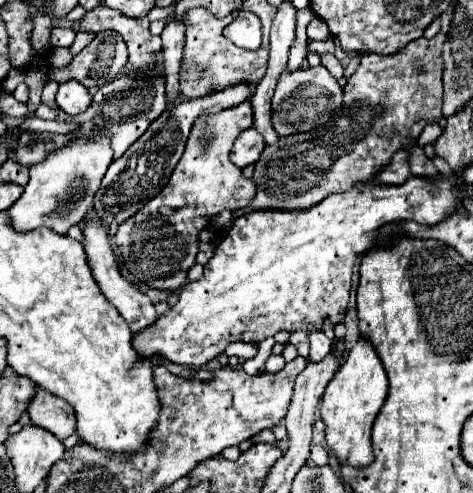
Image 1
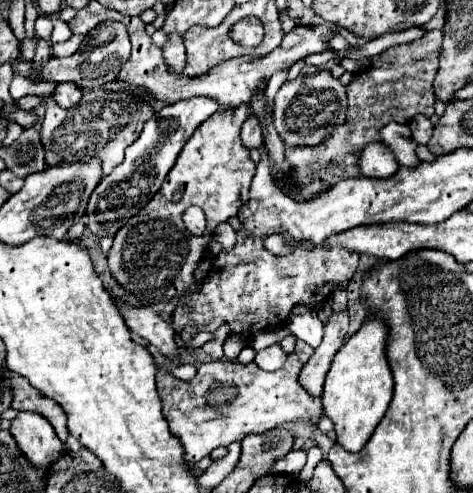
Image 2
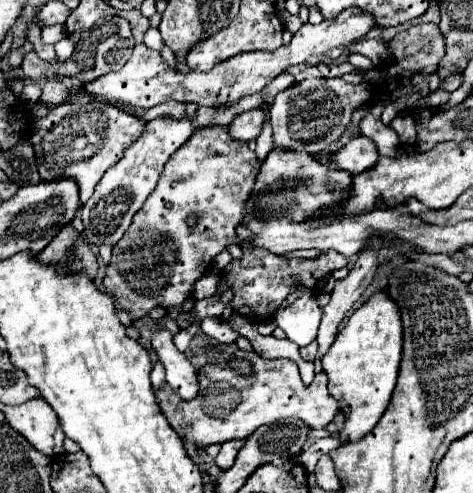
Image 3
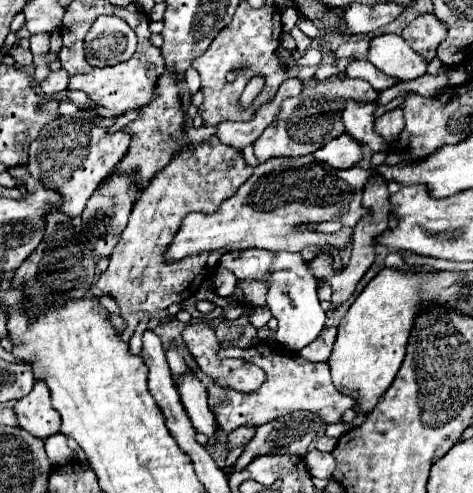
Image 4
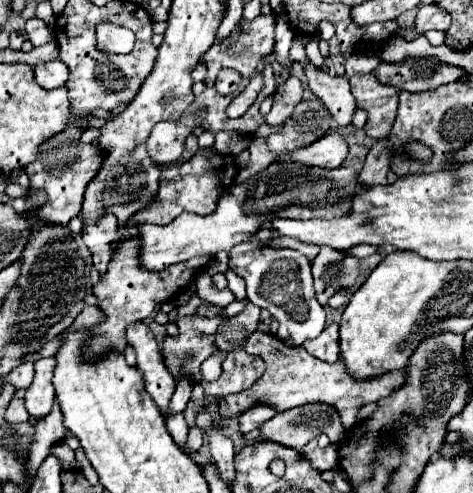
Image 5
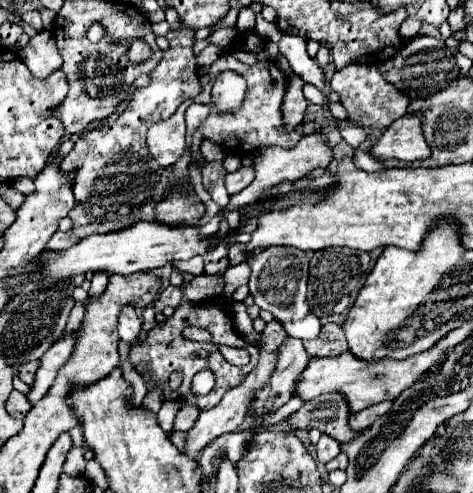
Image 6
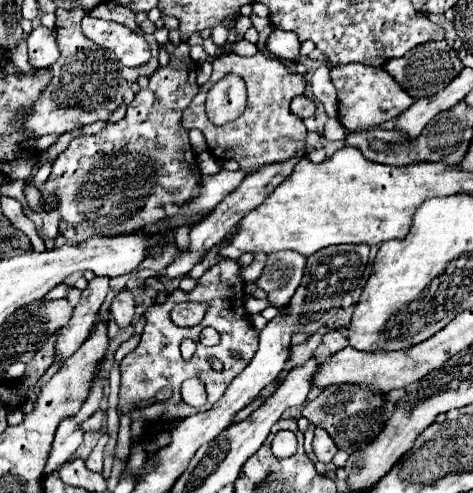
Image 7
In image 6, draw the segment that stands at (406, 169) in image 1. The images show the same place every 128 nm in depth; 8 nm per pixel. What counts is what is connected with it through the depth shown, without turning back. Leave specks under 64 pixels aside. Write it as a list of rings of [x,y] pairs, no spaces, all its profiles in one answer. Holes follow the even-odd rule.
[[[316,132],[316,134],[310,134],[310,136],[304,136],[300,140],[300,144],[296,144],[296,148],[262,148],[258,154],[256,154],[256,178],[254,182],[244,188],[240,194],[234,194],[230,198],[230,204],[228,204],[228,210],[240,210],[242,206],[246,204],[254,204],[260,200],[260,196],[270,190],[274,184],[282,182],[282,180],[298,180],[298,178],[304,178],[308,172],[316,170],[316,168],[328,168],[328,164],[334,160],[334,154],[332,154],[332,148],[326,144],[326,136],[322,132]]]

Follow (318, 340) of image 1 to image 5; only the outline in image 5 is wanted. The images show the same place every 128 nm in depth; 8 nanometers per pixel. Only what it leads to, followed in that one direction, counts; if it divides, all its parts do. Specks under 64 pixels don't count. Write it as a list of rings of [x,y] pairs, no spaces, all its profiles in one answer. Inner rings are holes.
[[[238,244],[234,248],[250,248],[250,262],[236,266],[234,272],[246,280],[248,300],[260,308],[266,308],[278,320],[278,340],[288,346],[302,346],[304,340],[320,336],[326,326],[326,312],[314,296],[310,260],[298,250],[290,248],[268,248],[256,244]]]

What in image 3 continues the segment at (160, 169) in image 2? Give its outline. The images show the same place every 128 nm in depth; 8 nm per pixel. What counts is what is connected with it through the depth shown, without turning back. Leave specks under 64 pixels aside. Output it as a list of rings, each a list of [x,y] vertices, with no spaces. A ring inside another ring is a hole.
[[[186,104],[184,118],[172,118],[172,116],[160,116],[156,120],[146,122],[144,134],[124,152],[118,164],[114,164],[98,182],[96,192],[90,196],[90,200],[82,206],[82,222],[84,222],[84,234],[88,242],[96,246],[114,246],[124,232],[128,230],[132,216],[142,208],[144,200],[150,196],[150,192],[156,188],[156,182],[164,170],[164,164],[168,158],[192,136],[194,126],[190,124],[190,118],[196,116],[198,105]]]

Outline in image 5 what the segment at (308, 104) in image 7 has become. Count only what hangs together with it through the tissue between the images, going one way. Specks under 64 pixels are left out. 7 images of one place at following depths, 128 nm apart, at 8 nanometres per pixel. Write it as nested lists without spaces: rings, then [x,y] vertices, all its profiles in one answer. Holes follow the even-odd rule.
[[[290,76],[276,92],[272,110],[266,114],[266,124],[268,126],[278,126],[284,124],[290,116],[296,104],[302,100],[302,82],[296,76]]]

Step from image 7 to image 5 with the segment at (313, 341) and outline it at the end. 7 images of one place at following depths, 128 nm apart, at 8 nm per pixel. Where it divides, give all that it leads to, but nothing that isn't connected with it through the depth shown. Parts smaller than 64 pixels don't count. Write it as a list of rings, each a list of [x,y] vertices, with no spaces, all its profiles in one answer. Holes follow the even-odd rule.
[[[254,406],[250,410],[244,412],[244,416],[240,416],[240,434],[248,434],[252,430],[256,430],[262,422],[270,420],[276,412],[270,406]]]

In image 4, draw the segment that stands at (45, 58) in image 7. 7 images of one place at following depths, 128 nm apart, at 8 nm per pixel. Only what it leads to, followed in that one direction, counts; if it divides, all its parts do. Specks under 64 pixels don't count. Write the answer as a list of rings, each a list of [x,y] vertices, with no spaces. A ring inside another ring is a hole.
[[[56,70],[52,72],[42,84],[40,84],[40,90],[44,96],[56,96],[60,92],[64,92],[68,88],[68,74],[66,70]]]

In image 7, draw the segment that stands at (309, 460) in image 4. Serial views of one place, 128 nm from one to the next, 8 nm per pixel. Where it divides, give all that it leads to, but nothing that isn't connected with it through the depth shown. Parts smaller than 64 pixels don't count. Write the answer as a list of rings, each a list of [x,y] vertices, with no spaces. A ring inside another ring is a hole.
[[[322,428],[314,430],[314,442],[312,442],[312,446],[314,446],[314,452],[316,452],[318,460],[324,462],[324,464],[330,464],[332,458],[334,458],[334,454],[338,452],[336,444],[330,440],[328,432],[324,432]]]

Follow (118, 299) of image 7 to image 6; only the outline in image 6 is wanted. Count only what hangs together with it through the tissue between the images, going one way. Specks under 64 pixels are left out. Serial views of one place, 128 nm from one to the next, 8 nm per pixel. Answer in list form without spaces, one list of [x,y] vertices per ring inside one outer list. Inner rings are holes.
[[[126,306],[118,318],[118,332],[120,332],[120,340],[126,340],[130,344],[136,344],[140,338],[140,330],[142,330],[142,318],[138,316],[138,312],[132,306]]]

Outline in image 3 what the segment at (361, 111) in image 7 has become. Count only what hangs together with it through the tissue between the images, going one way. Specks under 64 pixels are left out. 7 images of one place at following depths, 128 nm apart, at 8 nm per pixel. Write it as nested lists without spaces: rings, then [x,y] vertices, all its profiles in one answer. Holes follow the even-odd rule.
[[[306,78],[302,82],[296,82],[292,88],[280,92],[272,106],[272,130],[274,130],[274,144],[316,154],[336,142],[346,126],[350,124],[350,116],[358,106],[366,102],[370,96],[368,84],[348,84],[342,78]],[[406,112],[398,114],[390,123],[390,127],[400,136],[402,144],[414,145],[416,142],[416,124],[414,124],[414,118]]]

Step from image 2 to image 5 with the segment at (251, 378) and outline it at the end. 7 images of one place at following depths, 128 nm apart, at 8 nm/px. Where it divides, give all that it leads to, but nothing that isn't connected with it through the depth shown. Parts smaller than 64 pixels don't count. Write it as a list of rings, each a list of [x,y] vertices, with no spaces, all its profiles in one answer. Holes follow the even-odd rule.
[[[254,332],[246,344],[244,350],[249,354],[256,354],[266,362],[266,372],[264,378],[260,378],[252,388],[240,392],[240,394],[230,394],[218,400],[218,414],[222,418],[236,418],[242,412],[246,412],[248,408],[252,408],[252,404],[260,404],[260,400],[264,400],[264,404],[272,404],[272,408],[276,408],[276,412],[284,412],[296,406],[304,406],[304,404],[328,404],[332,408],[336,408],[336,412],[340,414],[342,426],[348,430],[356,424],[356,414],[358,410],[368,404],[368,402],[378,402],[384,396],[390,396],[402,382],[404,382],[404,372],[402,370],[394,370],[388,372],[384,376],[372,378],[372,380],[352,380],[342,362],[322,362],[316,360],[314,356],[310,356],[304,348],[288,348],[284,342],[280,342],[276,336],[272,334],[262,334],[262,332]]]

